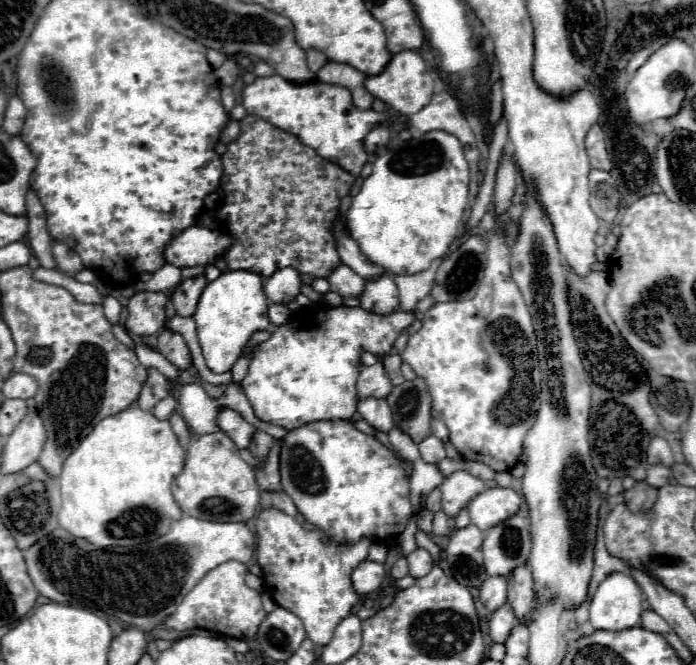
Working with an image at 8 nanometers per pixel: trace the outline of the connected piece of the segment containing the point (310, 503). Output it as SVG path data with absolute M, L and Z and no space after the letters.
M312 421L288 431L280 449L282 489L292 497L306 521L326 531L336 543L354 543L360 537L394 539L410 519L410 487L402 463L376 439L358 431L352 421Z

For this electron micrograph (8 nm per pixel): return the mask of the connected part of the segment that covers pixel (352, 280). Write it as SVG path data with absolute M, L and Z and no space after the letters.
M340 265L330 277L330 287L334 293L338 293L340 297L360 297L364 287L366 287L366 281L356 275L350 267L346 265Z

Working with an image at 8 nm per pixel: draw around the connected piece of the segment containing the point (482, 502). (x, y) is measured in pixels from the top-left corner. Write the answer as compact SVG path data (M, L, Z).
M494 487L482 491L470 505L470 521L486 531L502 521L506 521L510 515L518 513L522 505L522 497L514 489L504 489L504 487Z

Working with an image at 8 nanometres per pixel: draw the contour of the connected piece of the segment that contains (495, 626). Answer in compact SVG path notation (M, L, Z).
M506 603L502 605L498 611L492 613L492 619L490 619L490 637L494 643L504 643L506 637L510 635L514 623L518 623L514 619L514 611L512 607Z

